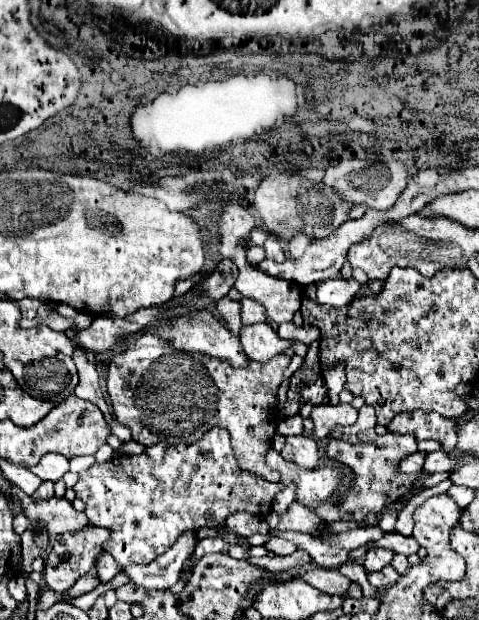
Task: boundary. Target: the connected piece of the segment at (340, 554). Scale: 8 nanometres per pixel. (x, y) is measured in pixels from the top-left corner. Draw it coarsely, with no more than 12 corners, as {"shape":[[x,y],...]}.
{"shape":[[363,527],[330,537],[270,529],[306,550],[317,565],[338,569],[349,553],[385,531]]}

